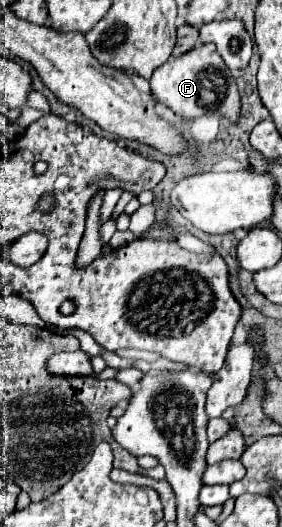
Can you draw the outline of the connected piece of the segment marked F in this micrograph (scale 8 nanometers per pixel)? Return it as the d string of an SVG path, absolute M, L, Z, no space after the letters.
M201 44L199 48L193 48L193 52L187 52L159 66L153 72L149 86L155 100L171 108L181 118L199 118L207 112L217 112L221 118L227 118L231 124L239 120L241 94L229 68L223 64L223 58L217 54L215 44Z

